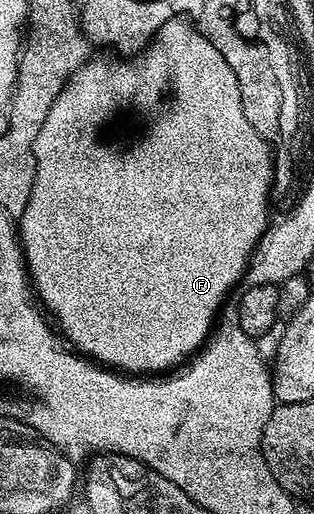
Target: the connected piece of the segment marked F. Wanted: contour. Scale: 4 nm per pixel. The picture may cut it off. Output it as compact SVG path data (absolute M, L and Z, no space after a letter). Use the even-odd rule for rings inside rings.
M182 17L170 19L158 28L154 38L139 51L142 52L131 59L87 59L86 64L64 85L56 101L52 101L44 121L32 135L34 184L28 205L17 220L18 238L22 241L22 252L26 254L26 270L30 272L32 291L37 302L45 308L65 342L75 352L122 373L166 373L174 369L169 367L177 363L185 364L205 344L215 326L216 316L221 312L223 303L227 302L229 295L226 294L234 286L237 288L246 274L250 254L268 226L266 203L268 205L271 202L276 163L270 160L271 144L262 139L244 117L236 73L228 61L224 61L220 49L216 49L216 45L212 45L212 41L208 41L208 37L204 37L193 22ZM129 107L135 107L144 118L150 119L146 132L139 137L138 143L130 143L127 147L105 143L101 135L106 123L112 122Z

